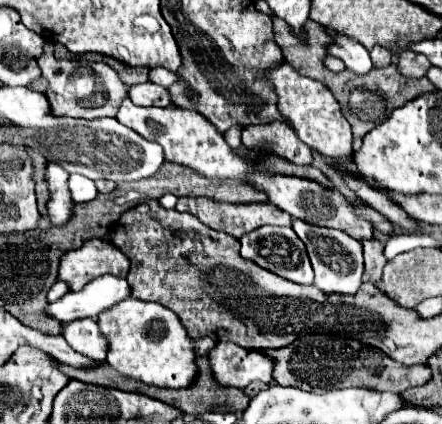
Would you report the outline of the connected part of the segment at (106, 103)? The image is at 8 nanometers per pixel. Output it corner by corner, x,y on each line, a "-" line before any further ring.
47,48
43,58
39,58
39,68
43,78
49,80
49,88
45,90
51,112
75,118
99,118
99,116
115,116
119,112
119,102
127,98
129,86
117,76
113,68
105,62
89,62
89,60
57,60
53,56
53,48

